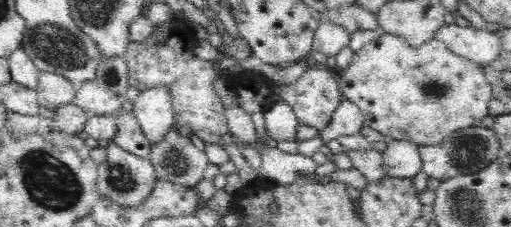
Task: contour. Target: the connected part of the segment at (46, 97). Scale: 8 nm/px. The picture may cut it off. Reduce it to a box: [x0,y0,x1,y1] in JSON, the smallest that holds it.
[35,72,77,110]

